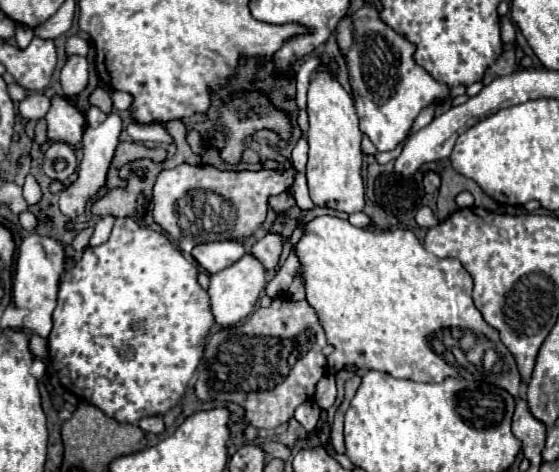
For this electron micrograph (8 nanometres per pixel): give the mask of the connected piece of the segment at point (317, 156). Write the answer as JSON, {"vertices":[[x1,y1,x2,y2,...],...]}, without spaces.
{"vertices":[[325,70,313,74,309,84,307,98,307,114,309,114,309,162,307,162,307,184,309,194,315,206,327,206,339,212,361,212,365,206,365,188,361,178,363,152,357,114,353,108,353,98,341,86,341,82]]}

